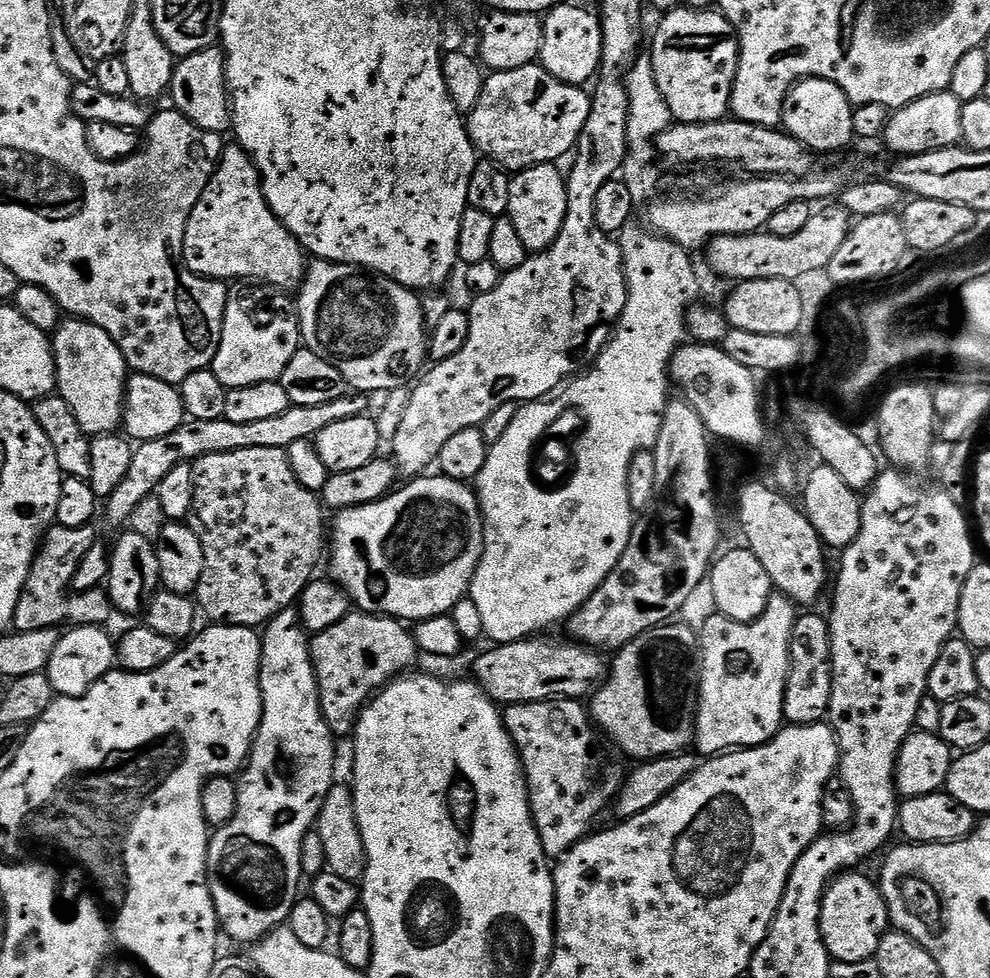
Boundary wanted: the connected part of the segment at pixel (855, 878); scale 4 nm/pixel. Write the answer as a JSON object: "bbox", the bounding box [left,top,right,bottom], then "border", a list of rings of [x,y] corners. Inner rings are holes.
{"bbox":[820,870,889,962],"border":[[[856,870],[836,877],[824,891],[820,911],[822,942],[835,962],[862,962],[875,957],[878,942],[889,931],[888,907],[875,879],[867,880]]]}

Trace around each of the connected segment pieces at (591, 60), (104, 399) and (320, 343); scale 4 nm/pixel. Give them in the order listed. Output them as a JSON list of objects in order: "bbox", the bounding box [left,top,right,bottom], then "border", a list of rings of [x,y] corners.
[{"bbox":[539,2,602,86],"border":[[[561,2],[557,8],[551,8],[543,17],[544,37],[542,38],[542,50],[540,51],[539,63],[554,78],[558,78],[567,84],[577,86],[587,85],[587,80],[591,81],[600,71],[600,59],[602,58],[602,26],[599,15],[595,11],[587,12],[584,8],[579,8],[576,4]]]},{"bbox":[50,318,130,438],"border":[[[64,318],[50,336],[56,355],[56,387],[58,394],[70,402],[78,426],[89,438],[117,431],[124,418],[124,390],[130,369],[119,346],[89,320]]]},{"bbox":[298,258,430,394],"border":[[[316,258],[307,265],[298,295],[303,347],[335,366],[346,378],[349,389],[360,394],[387,394],[399,388],[408,388],[425,371],[430,332],[424,323],[420,296],[413,289],[378,272],[370,272],[359,264],[335,264],[332,260]]]}]

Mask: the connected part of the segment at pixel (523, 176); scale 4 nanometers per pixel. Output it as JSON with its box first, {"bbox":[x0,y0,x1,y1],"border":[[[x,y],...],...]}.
{"bbox":[507,163,568,254],"border":[[[550,163],[522,168],[512,176],[510,182],[510,206],[507,216],[514,222],[522,242],[532,254],[549,248],[566,222],[568,181],[565,173],[559,172],[556,167],[555,163]]]}

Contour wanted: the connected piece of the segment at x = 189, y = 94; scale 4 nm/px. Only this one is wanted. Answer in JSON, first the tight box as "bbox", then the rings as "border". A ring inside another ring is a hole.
{"bbox":[171,47,232,133],"border":[[[223,47],[203,48],[189,56],[179,57],[172,75],[171,96],[171,107],[181,112],[194,126],[207,132],[231,133],[232,102],[228,91],[226,53]]]}

